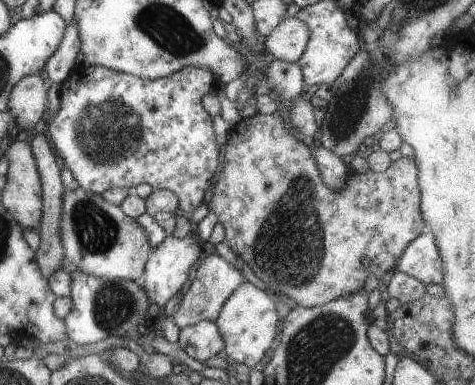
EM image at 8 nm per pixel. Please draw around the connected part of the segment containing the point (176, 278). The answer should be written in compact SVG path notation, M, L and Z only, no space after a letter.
M194 233L182 239L167 235L158 246L151 250L144 264L143 274L139 279L139 284L146 294L149 305L155 304L162 309L166 302L184 286L188 280L188 270L200 256L199 244Z

